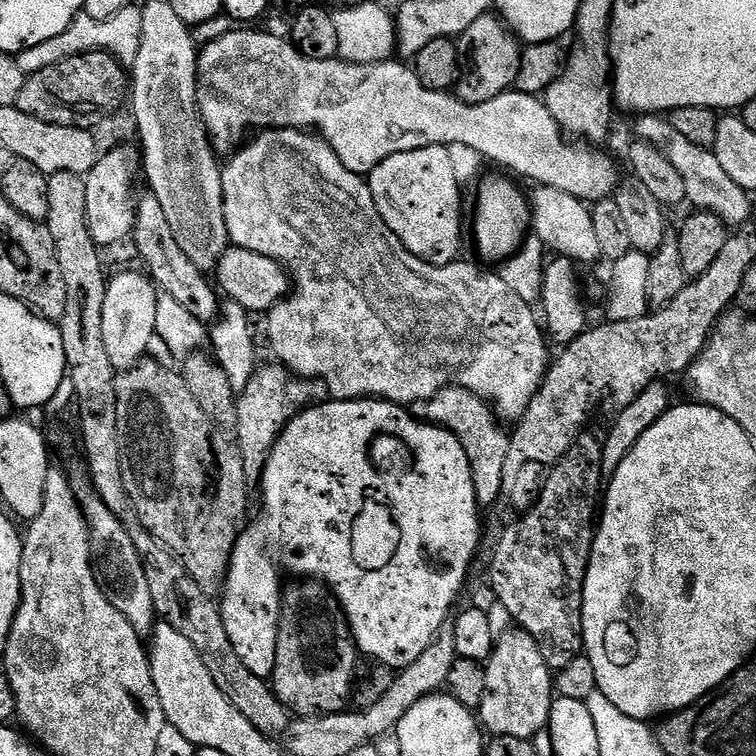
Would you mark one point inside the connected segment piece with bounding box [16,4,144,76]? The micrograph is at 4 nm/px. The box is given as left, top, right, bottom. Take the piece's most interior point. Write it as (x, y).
(120, 35)

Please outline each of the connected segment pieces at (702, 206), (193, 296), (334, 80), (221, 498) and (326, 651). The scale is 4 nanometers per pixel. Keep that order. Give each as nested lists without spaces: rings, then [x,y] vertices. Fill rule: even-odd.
[[[640,114],[635,120],[635,139],[653,146],[663,146],[664,157],[668,159],[670,166],[674,166],[674,170],[682,174],[682,182],[688,195],[687,203],[693,204],[693,209],[714,214],[723,224],[729,226],[744,224],[751,218],[753,197],[745,192],[742,186],[738,186],[738,182],[734,182],[734,178],[726,174],[726,170],[722,170],[711,148],[694,146],[694,142],[682,138],[682,134],[678,134],[678,130],[674,130],[674,126],[670,126],[670,122],[663,115]]]
[[[145,194],[144,197],[139,197],[136,205],[136,227],[132,230],[131,239],[136,240],[136,252],[145,264],[143,267],[147,275],[163,295],[174,298],[175,302],[184,306],[198,320],[212,322],[217,319],[217,289],[210,283],[209,277],[201,272],[198,266],[194,266],[194,262],[186,258],[186,254],[182,254],[182,246],[174,242],[174,230],[170,230],[170,222],[166,219],[166,213],[162,211],[162,202],[158,202],[156,196]]]
[[[228,32],[199,49],[196,57],[196,105],[217,153],[235,153],[253,130],[298,128],[319,134],[332,147],[334,154],[338,154],[346,170],[361,174],[372,172],[386,158],[399,152],[422,150],[439,144],[461,144],[464,147],[461,149],[509,168],[513,177],[525,176],[533,180],[533,185],[562,190],[562,194],[570,194],[589,206],[609,199],[621,187],[622,179],[615,162],[600,152],[604,150],[565,139],[546,110],[543,99],[509,90],[498,98],[490,98],[490,102],[464,104],[448,92],[426,90],[422,82],[418,82],[415,67],[396,64],[395,59],[383,60],[380,64],[350,64],[339,58],[315,60],[306,58],[295,44],[285,37],[284,40],[268,32]]]
[[[145,358],[137,362],[133,368],[123,369],[116,378],[116,397],[118,398],[118,442],[122,450],[122,478],[126,482],[126,494],[130,494],[142,518],[142,526],[146,526],[146,530],[150,530],[150,534],[154,534],[156,540],[183,562],[184,568],[196,579],[198,586],[202,586],[205,590],[219,589],[228,575],[228,563],[232,560],[236,539],[249,519],[247,516],[250,477],[244,469],[244,459],[240,456],[240,449],[229,437],[228,440],[224,437],[227,435],[208,417],[206,410],[198,406],[194,394],[190,394],[190,386],[186,386],[183,375],[177,369],[175,372],[174,369],[167,368],[156,360]]]
[[[304,578],[299,582],[292,582],[292,584],[283,589],[282,603],[280,606],[280,629],[278,630],[278,638],[276,639],[276,665],[272,671],[270,677],[270,687],[273,692],[276,693],[281,702],[283,702],[285,708],[289,713],[295,714],[297,717],[301,716],[318,716],[321,714],[327,714],[329,712],[342,712],[349,707],[350,697],[352,695],[352,682],[356,679],[356,670],[358,667],[358,649],[355,640],[352,639],[352,629],[348,626],[348,619],[345,618],[341,609],[339,600],[332,594],[331,588],[326,584],[321,584],[319,580],[315,578]]]

